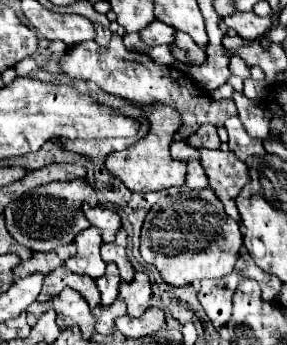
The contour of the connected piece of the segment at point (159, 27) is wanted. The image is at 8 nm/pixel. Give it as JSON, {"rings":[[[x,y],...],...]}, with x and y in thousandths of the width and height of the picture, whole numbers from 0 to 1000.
{"rings":[[[526,61],[526,72],[512,72],[484,90],[484,107],[512,130],[568,130],[568,125],[603,125],[596,119],[603,96],[610,96],[610,84],[596,84],[589,72],[575,72],[561,61]]]}

